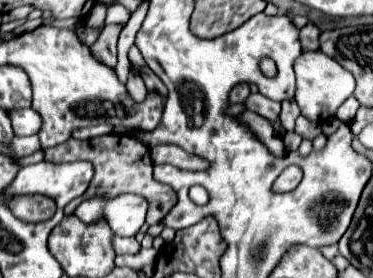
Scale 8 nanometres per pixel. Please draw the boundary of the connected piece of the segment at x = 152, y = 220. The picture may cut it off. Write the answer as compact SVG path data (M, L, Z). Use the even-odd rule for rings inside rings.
M109 134L109 136L99 136L91 140L67 140L67 144L59 144L59 148L47 148L44 150L44 159L54 163L75 162L75 160L87 160L93 164L93 180L87 188L87 192L75 200L71 200L65 206L65 214L73 214L73 210L87 198L93 196L103 196L103 198L115 198L125 192L133 194L143 194L147 196L151 210L147 214L147 224L157 224L163 220L163 216L169 214L169 210L177 204L177 196L173 188L167 188L165 184L159 184L153 178L153 162L149 156L149 148L137 140L133 134Z

